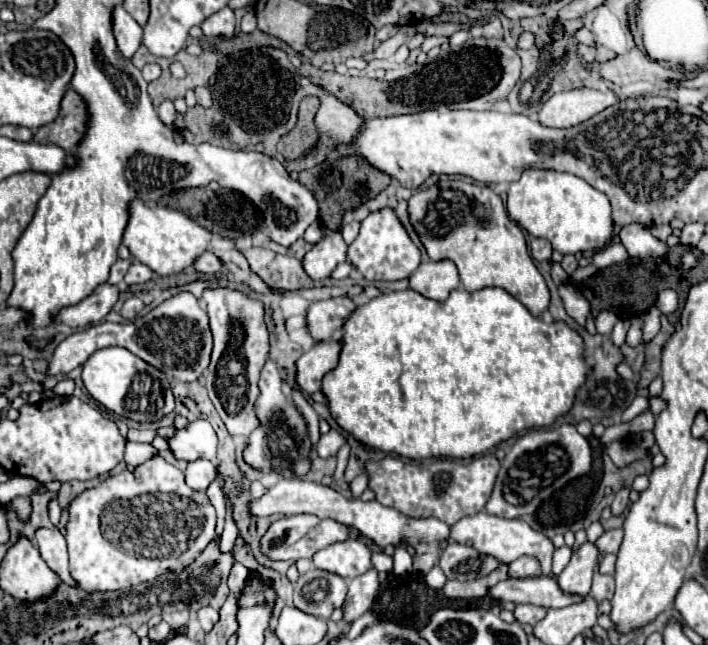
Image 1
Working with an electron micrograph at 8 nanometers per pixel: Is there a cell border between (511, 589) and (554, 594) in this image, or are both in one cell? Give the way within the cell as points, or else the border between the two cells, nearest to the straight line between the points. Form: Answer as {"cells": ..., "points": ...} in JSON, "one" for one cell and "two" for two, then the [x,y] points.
{"cells":"one","points":[[534,587]]}

